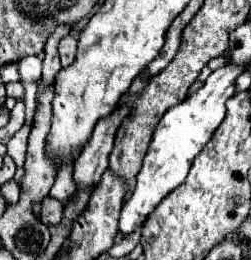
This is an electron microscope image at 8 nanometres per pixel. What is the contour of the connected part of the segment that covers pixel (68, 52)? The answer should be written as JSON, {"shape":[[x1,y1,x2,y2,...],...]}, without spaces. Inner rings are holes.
{"shape":[[69,34,61,40,59,44,59,56,61,56,61,66,69,66,73,60,75,60,75,54,77,54,77,40]]}

